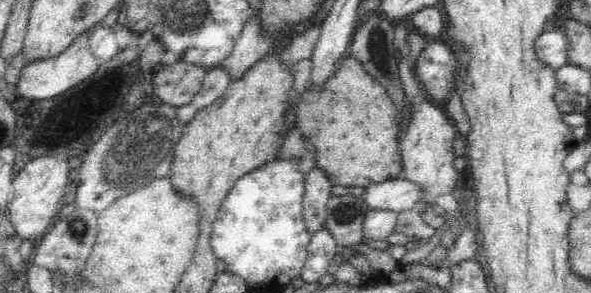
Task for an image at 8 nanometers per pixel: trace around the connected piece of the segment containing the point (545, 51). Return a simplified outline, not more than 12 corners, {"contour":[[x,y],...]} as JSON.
{"contour":[[552,26],[537,36],[539,61],[557,69],[568,63],[565,31]]}

